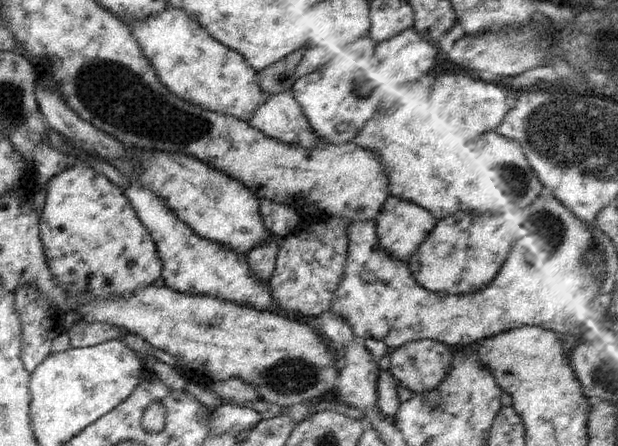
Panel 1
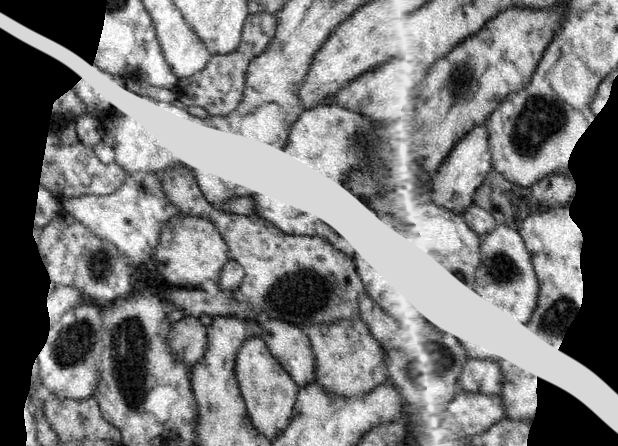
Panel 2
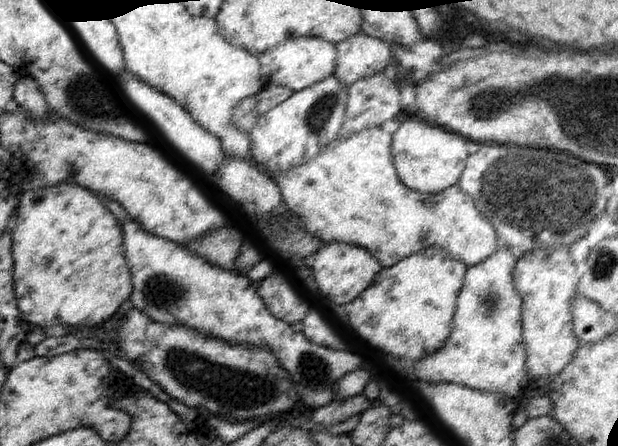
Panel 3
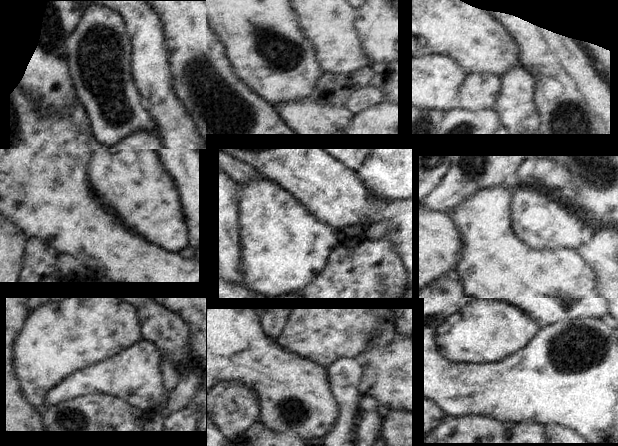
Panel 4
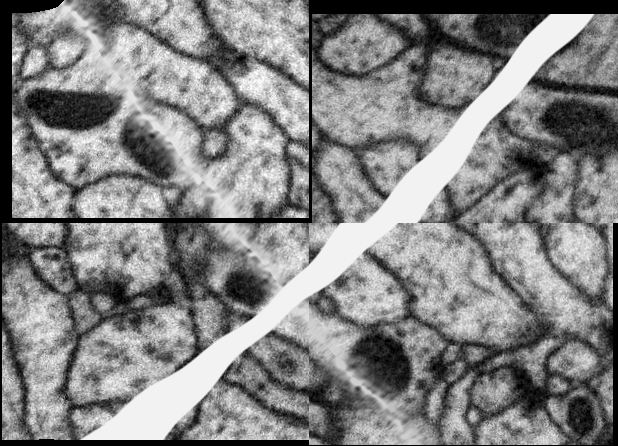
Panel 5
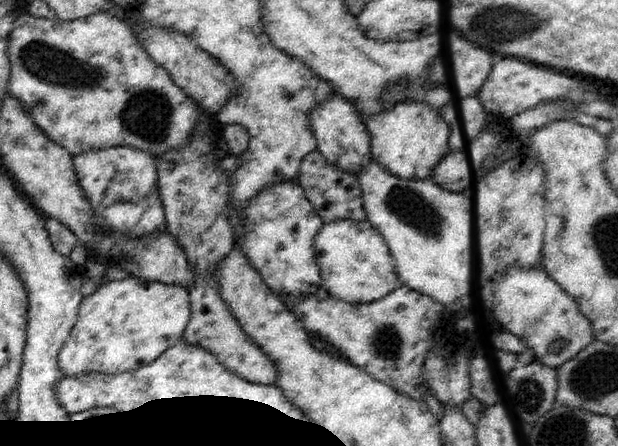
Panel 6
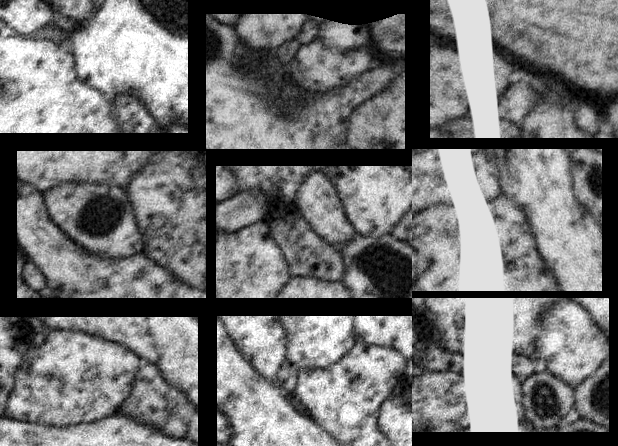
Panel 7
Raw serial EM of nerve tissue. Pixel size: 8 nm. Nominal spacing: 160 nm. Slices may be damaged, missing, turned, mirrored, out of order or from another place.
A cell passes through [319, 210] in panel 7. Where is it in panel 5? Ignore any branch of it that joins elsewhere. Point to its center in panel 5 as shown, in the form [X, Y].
[301, 116]

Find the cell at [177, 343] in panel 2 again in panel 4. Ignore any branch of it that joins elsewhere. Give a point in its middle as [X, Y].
[400, 430]

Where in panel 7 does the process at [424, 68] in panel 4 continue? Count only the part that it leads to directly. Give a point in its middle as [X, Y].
[261, 29]

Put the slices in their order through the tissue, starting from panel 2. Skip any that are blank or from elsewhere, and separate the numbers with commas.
2, 4, 1, 3, 5, 6, 7

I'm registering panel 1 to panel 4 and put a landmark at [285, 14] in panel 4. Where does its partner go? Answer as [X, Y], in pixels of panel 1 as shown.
[202, 15]

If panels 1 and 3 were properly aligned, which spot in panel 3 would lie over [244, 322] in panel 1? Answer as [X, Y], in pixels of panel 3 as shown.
[217, 336]

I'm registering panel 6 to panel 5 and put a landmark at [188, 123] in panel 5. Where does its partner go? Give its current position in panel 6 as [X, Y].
[214, 120]

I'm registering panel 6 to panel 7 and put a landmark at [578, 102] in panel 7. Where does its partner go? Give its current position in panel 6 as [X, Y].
[561, 81]

